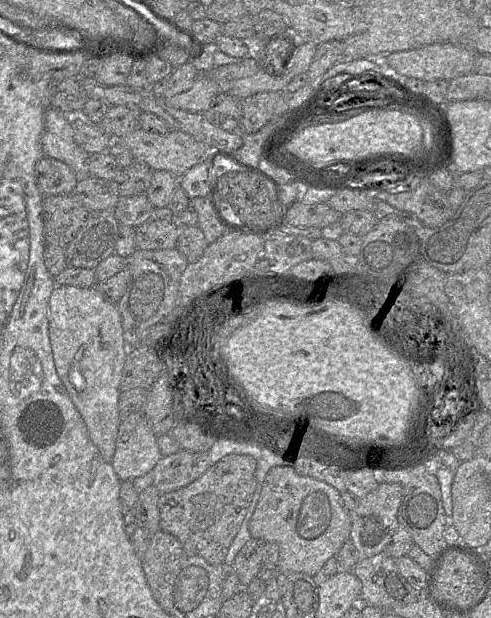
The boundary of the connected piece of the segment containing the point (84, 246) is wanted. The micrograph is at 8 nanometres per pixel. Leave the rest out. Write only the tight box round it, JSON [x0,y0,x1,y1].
[64,210,118,270]

